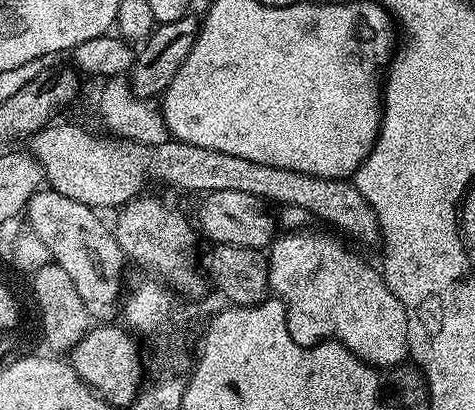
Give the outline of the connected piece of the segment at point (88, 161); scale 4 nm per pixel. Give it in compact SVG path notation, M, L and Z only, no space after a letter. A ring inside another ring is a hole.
M52 122L40 131L30 136L30 154L39 162L43 170L44 180L49 184L50 190L61 193L65 197L73 197L73 201L81 201L81 205L89 205L96 209L112 207L118 209L130 199L142 196L147 183L168 183L171 187L180 187L183 191L224 191L233 189L233 193L249 193L253 197L262 199L268 204L277 203L280 208L296 206L305 210L308 216L317 215L325 219L336 232L348 231L359 243L380 242L379 222L377 213L365 201L365 197L355 188L354 182L345 179L326 179L309 173L297 173L297 169L277 169L277 165L257 165L257 161L245 161L243 157L233 157L229 153L217 153L217 149L201 149L188 143L168 141L161 145L145 145L134 143L131 139L107 137L102 139L75 123Z

